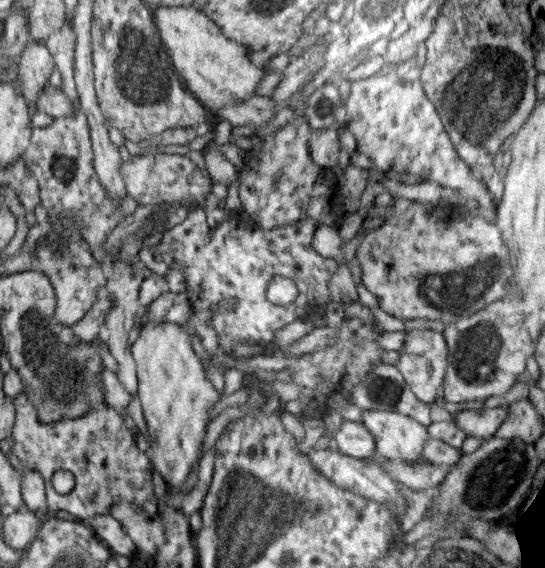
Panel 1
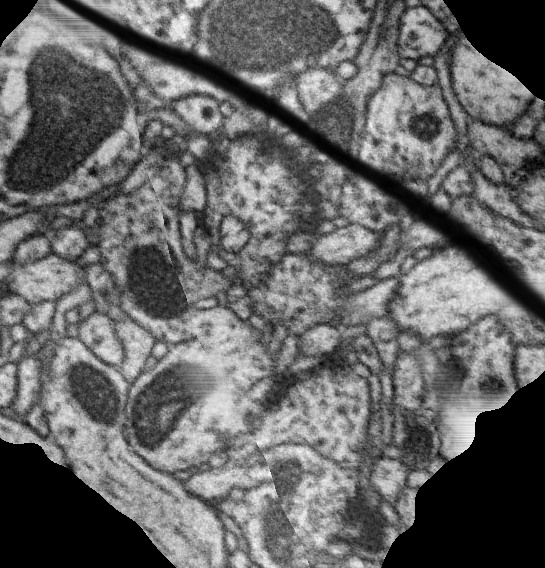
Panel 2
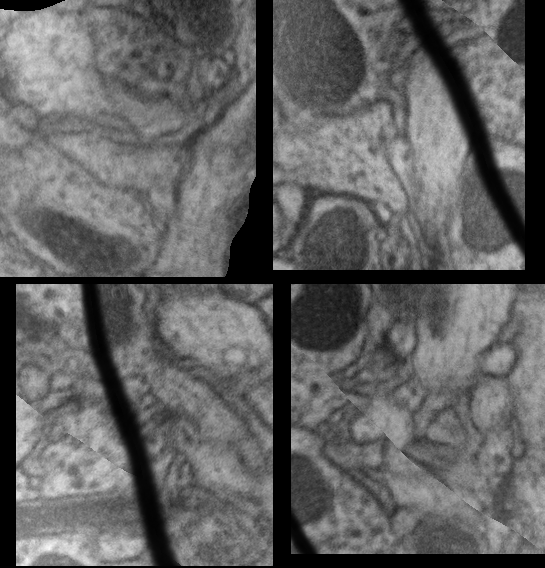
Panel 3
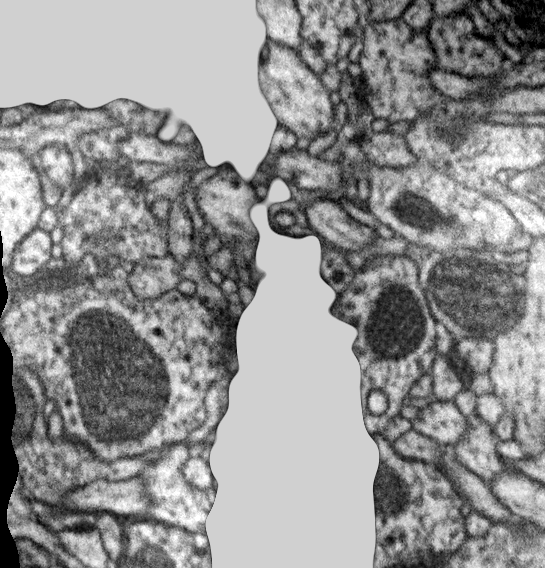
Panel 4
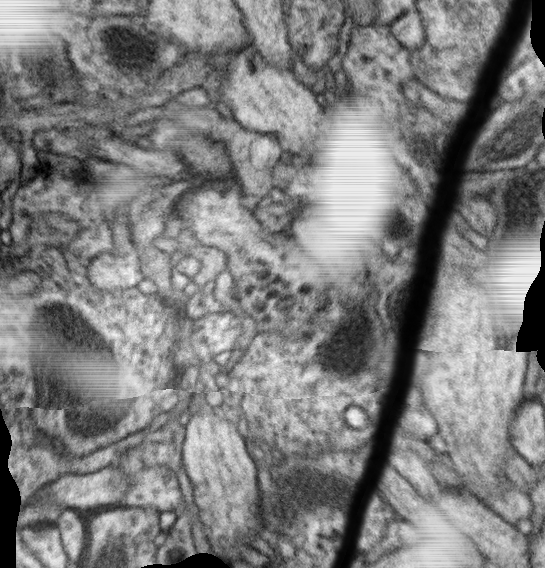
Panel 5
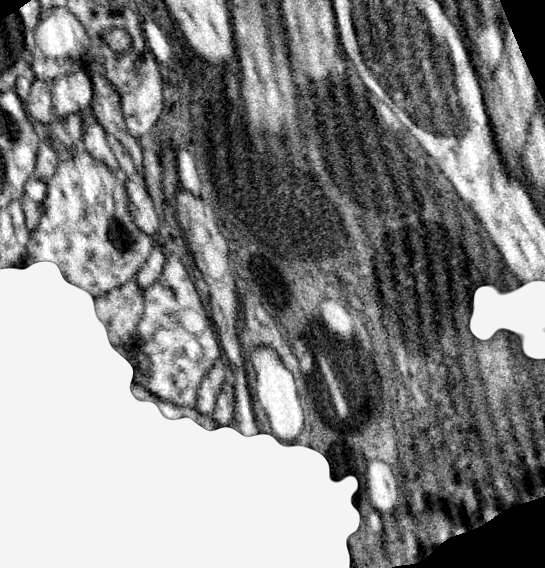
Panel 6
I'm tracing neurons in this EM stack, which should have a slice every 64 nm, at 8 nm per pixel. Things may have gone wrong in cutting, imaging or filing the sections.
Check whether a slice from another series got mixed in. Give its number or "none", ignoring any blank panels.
6

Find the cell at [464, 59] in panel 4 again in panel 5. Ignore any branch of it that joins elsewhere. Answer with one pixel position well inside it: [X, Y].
[439, 71]

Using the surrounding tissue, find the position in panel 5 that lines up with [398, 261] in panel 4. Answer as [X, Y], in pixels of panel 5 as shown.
[370, 279]

